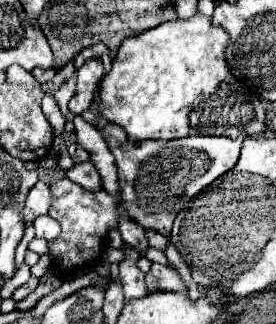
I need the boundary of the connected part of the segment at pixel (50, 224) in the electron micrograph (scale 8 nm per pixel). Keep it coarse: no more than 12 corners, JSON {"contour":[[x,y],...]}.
{"contour":[[48,214],[34,220],[36,236],[54,240],[60,224]]}

